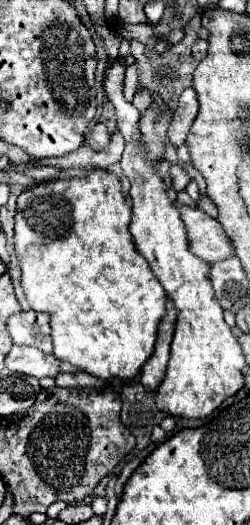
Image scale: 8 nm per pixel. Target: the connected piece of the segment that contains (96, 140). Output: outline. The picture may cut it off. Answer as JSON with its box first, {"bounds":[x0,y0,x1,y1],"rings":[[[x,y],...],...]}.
{"bounds":[85,123,109,151],"rings":[[[97,123],[97,125],[93,127],[93,131],[91,131],[91,137],[87,135],[85,143],[87,143],[91,149],[101,151],[101,149],[109,143],[109,131],[107,131],[107,127],[105,127],[103,123]]]}

